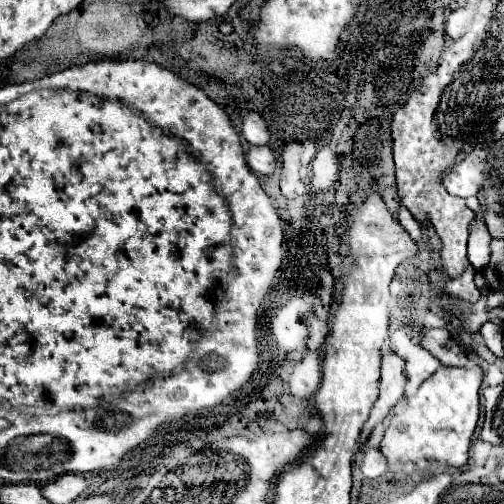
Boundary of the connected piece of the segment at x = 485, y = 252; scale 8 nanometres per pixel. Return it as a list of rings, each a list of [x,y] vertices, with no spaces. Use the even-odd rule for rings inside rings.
[[[478,225],[470,233],[468,259],[478,271],[482,271],[488,265],[488,261],[490,261],[490,241],[492,241],[492,235],[488,233],[488,229],[484,225]]]

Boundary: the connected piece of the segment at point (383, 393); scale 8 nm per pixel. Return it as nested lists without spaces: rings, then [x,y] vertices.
[[[388,351],[388,353],[382,353],[382,379],[380,379],[380,397],[376,399],[374,407],[372,407],[372,413],[368,417],[368,421],[364,423],[362,427],[362,433],[360,433],[360,445],[364,445],[372,433],[372,429],[382,423],[390,409],[404,397],[404,391],[406,391],[406,383],[408,383],[408,377],[404,373],[404,359],[398,357],[396,353]]]

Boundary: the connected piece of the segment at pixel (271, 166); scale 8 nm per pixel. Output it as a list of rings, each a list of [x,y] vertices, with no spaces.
[[[252,145],[246,153],[246,161],[250,169],[260,175],[270,175],[276,169],[276,159],[268,145]]]

